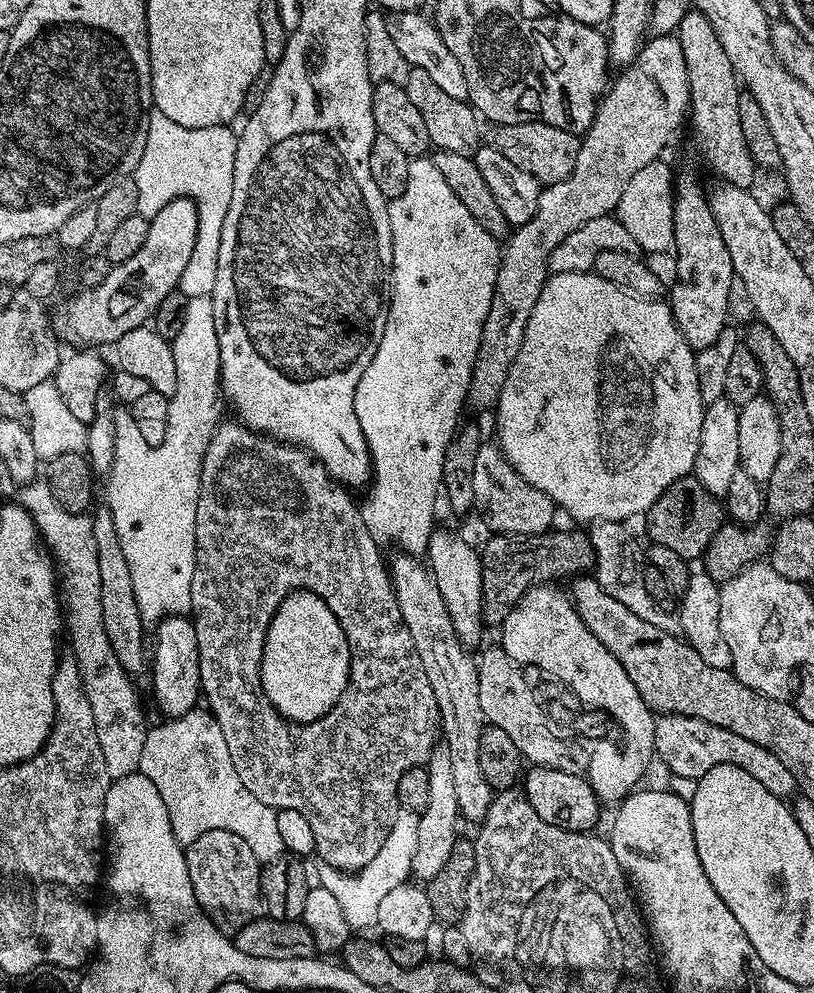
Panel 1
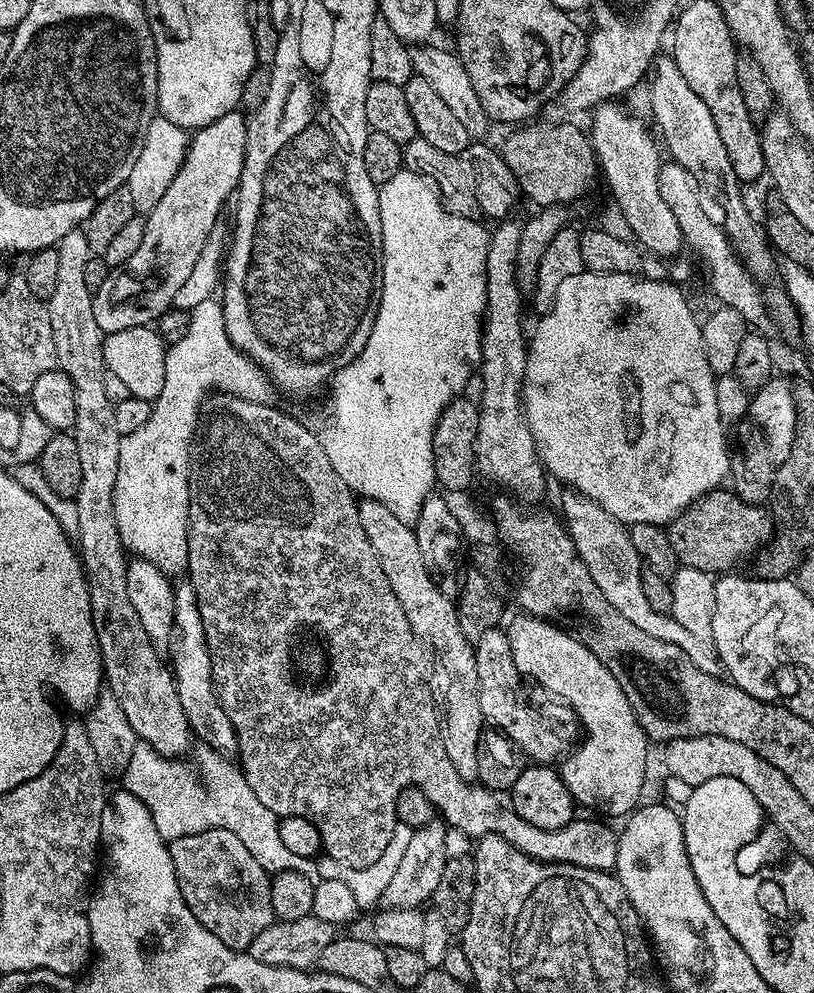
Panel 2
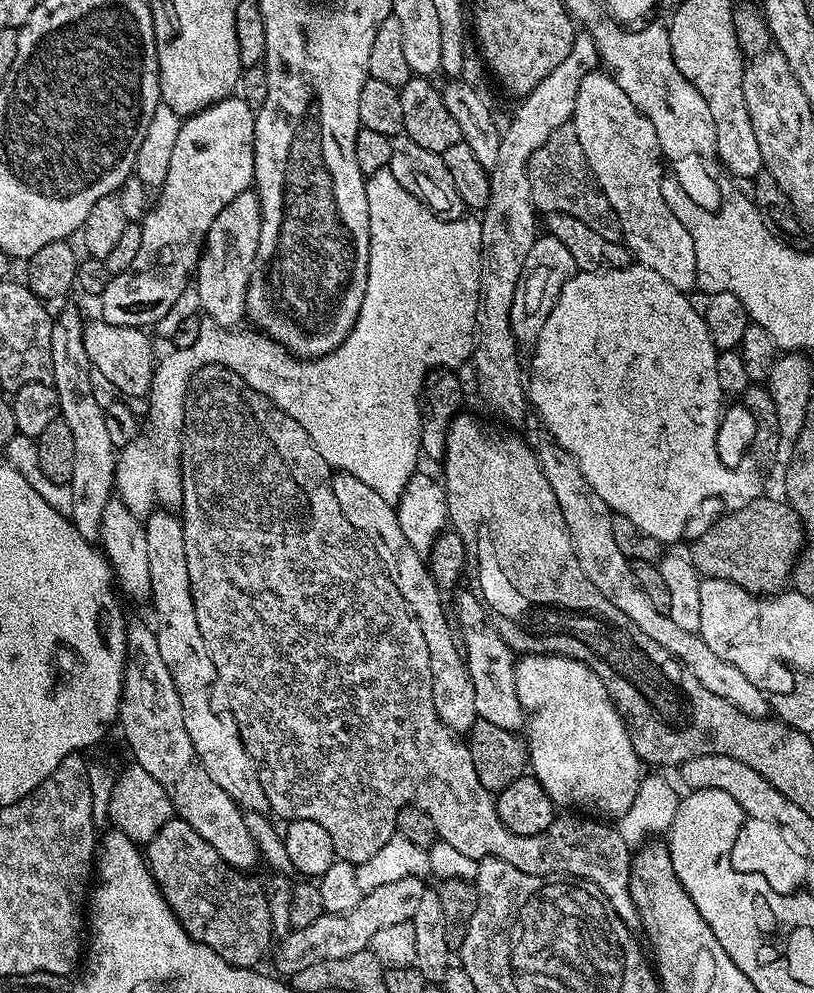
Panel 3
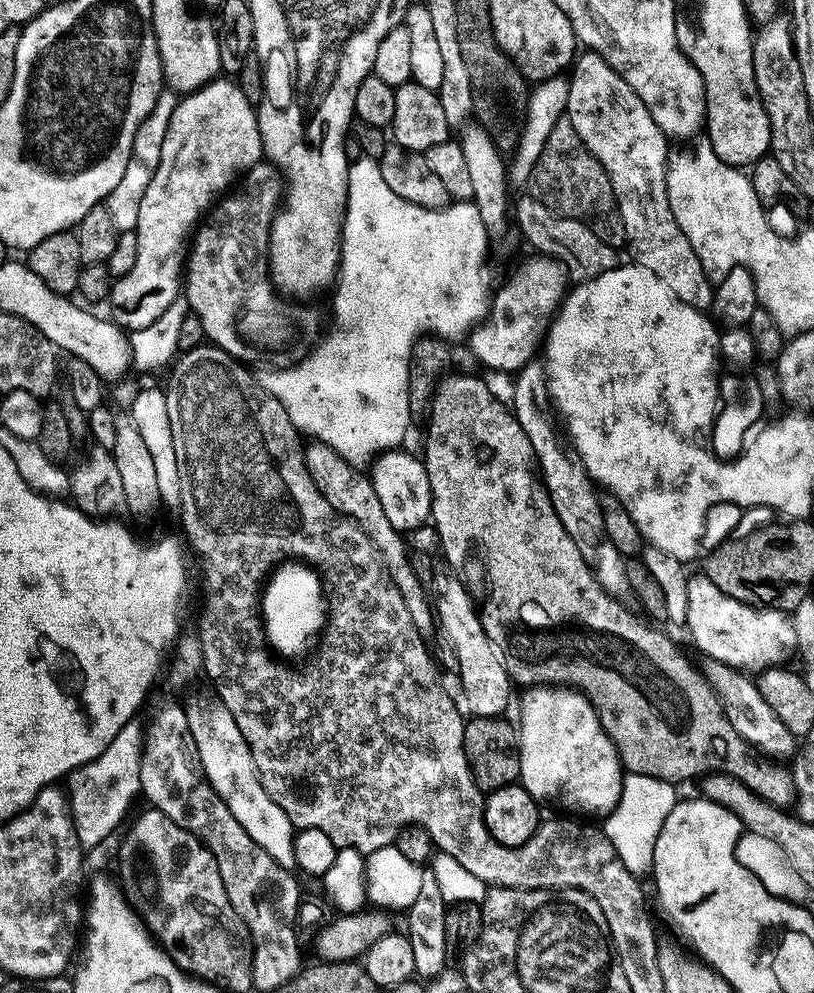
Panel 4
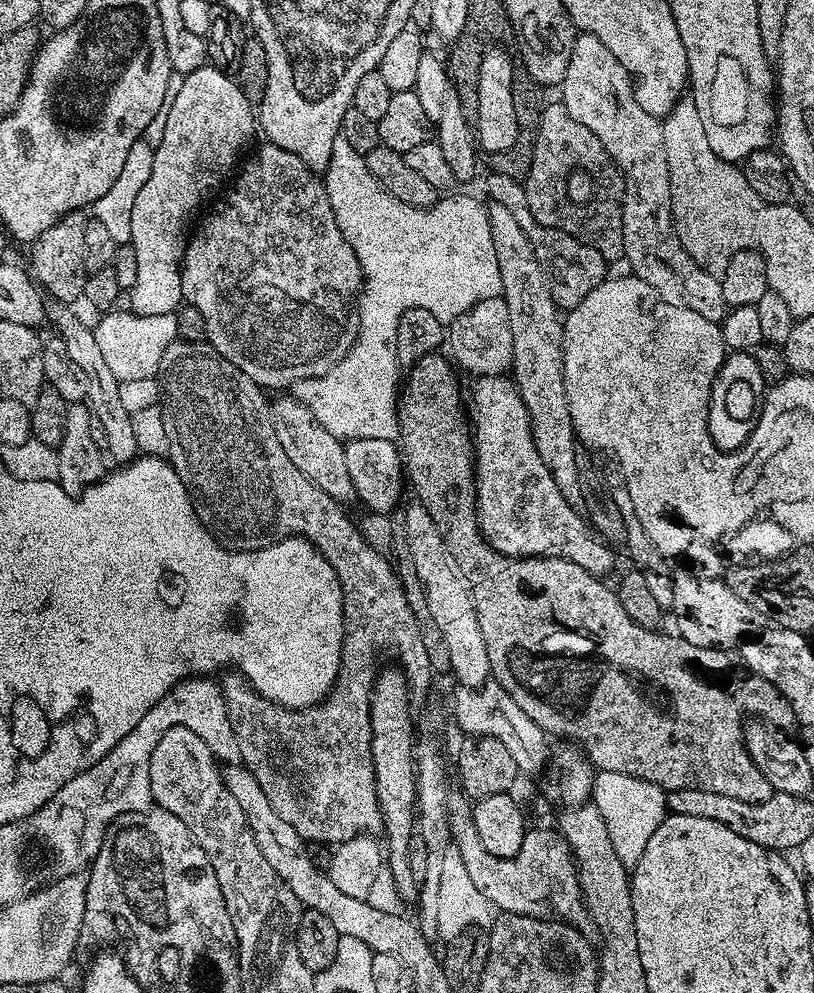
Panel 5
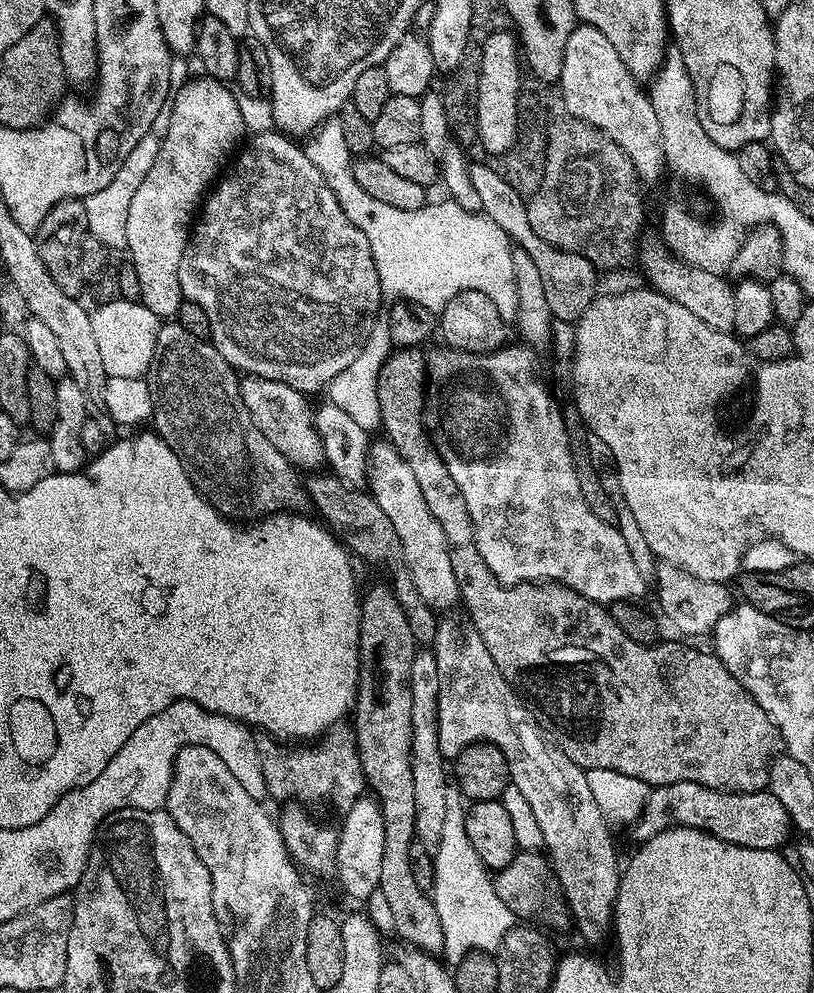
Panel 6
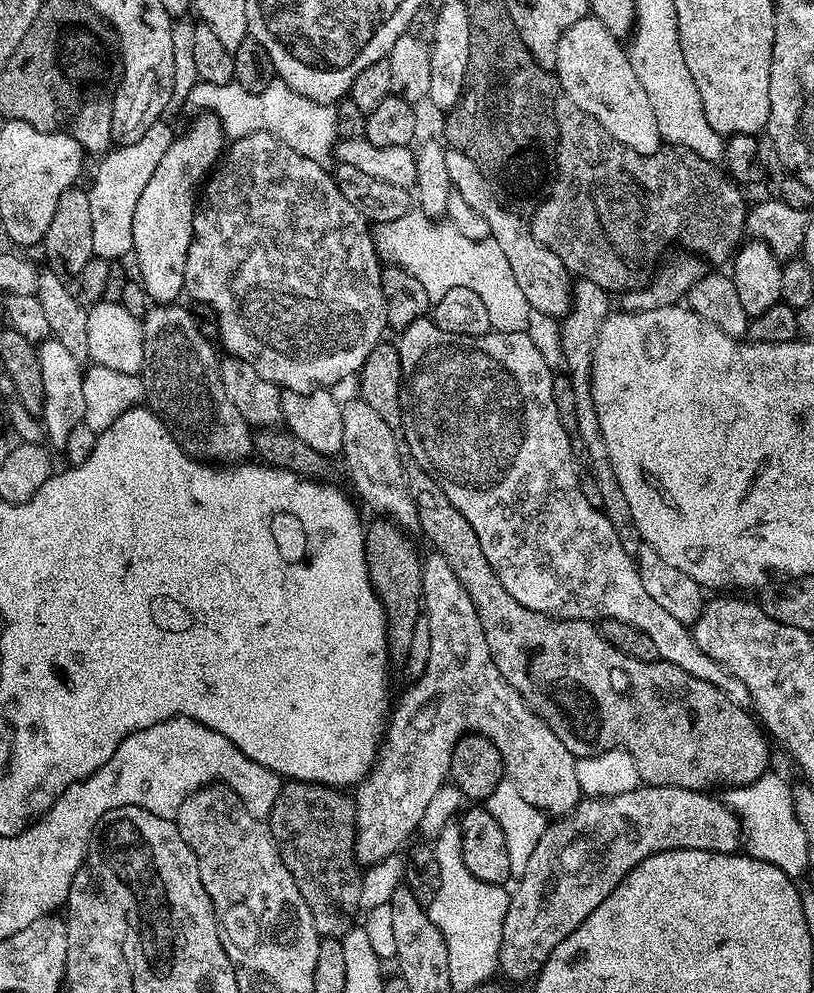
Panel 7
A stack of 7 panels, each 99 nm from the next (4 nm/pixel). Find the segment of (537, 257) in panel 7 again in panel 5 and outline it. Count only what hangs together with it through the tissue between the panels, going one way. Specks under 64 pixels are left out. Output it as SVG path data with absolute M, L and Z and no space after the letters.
M496 172L488 180L488 192L492 195L491 201L506 206L506 210L514 214L518 226L526 230L526 238L530 238L536 257L539 258L544 271L548 274L548 289L556 299L557 309L567 310L578 306L578 302L582 302L582 298L586 298L586 294L590 294L590 290L598 287L609 275L609 261L604 260L602 254L594 250L594 246L562 230L547 228L539 224L534 214L530 214L530 206L526 202L526 190L519 179L515 180L514 177L507 176L504 172Z

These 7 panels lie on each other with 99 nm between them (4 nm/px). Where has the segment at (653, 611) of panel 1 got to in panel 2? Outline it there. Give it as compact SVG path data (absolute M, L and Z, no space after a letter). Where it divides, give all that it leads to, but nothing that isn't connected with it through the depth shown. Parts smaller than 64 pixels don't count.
M564 490L560 496L558 512L578 550L581 562L586 566L586 570L590 570L590 578L594 578L598 590L606 594L606 602L610 602L610 606L614 606L614 610L618 610L622 618L634 622L638 630L651 634L653 638L662 638L662 642L678 646L678 650L684 651L686 658L690 658L690 662L694 662L694 666L698 666L702 674L710 674L717 678L725 675L720 659L709 645L698 642L698 638L693 638L669 613L651 608L646 594L642 594L642 561L638 550L634 550L630 542L629 529L625 525L615 520L606 510L602 510L598 502L575 490Z

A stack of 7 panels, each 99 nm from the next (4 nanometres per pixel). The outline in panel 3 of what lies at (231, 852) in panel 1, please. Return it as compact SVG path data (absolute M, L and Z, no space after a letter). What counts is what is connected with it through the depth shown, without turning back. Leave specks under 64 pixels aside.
M171 818L162 826L152 839L146 844L146 863L156 885L164 894L164 900L171 906L173 914L180 919L180 924L190 934L192 940L197 940L208 948L212 948L226 962L239 968L256 968L259 960L263 958L268 943L274 939L272 919L268 909L268 897L265 889L260 889L256 880L251 880L251 875L231 868L198 834L198 830L191 828L185 820Z

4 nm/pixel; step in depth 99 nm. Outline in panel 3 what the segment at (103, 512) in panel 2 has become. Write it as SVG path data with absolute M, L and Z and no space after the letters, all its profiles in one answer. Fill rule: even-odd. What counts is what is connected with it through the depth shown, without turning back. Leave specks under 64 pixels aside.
M64 308L60 317L55 317L52 326L51 357L53 359L53 376L51 383L56 390L59 419L70 426L70 434L74 434L74 474L70 481L72 489L73 526L82 534L82 538L93 542L100 539L102 526L102 510L106 510L106 502L113 499L116 487L116 461L118 450L106 431L104 405L94 398L92 393L92 373L84 345L85 321L80 320L80 312L76 308ZM132 624L128 633L123 633L124 641L124 681L120 695L120 714L118 728L124 731L124 740L132 751L131 759L140 764L143 770L150 774L165 788L172 803L175 815L179 819L198 830L214 850L231 868L237 870L252 870L256 863L261 863L261 854L256 848L255 840L247 828L245 813L240 805L233 802L226 790L206 774L198 754L194 750L194 742L190 742L190 734L186 734L186 722L182 722L182 702L178 702L178 690L174 686L174 678L170 678L170 670L166 670L166 662L162 662L162 654L158 651L158 638L151 627L144 624Z

